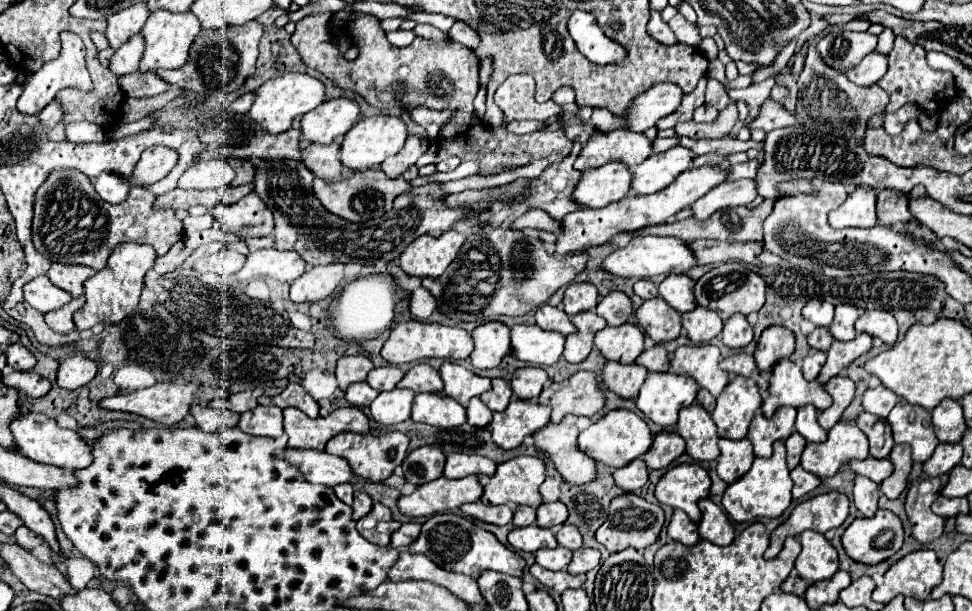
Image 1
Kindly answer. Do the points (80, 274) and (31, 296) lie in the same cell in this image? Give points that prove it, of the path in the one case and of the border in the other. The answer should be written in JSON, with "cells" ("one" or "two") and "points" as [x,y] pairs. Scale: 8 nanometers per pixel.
{"cells":"two","points":[[47,275],[55,286],[70,292],[74,297]]}

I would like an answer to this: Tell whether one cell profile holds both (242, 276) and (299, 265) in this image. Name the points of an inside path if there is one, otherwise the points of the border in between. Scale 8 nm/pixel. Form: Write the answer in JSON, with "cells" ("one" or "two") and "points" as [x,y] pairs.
{"cells":"one","points":[[271,266]]}

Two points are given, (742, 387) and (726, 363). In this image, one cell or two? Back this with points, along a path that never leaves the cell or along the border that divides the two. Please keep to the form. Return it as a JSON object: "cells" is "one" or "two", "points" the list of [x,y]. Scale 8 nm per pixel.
{"cells":"two","points":[[731,376],[739,375],[752,378],[754,383],[757,383],[760,395],[763,398]]}

